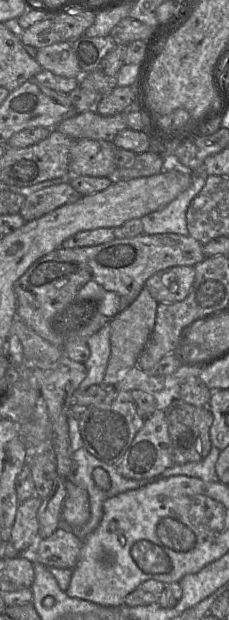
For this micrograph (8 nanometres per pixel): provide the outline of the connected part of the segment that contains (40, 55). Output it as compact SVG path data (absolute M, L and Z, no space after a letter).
M60 41L37 49L37 62L45 70L66 78L81 77L81 69L71 48L71 43Z

